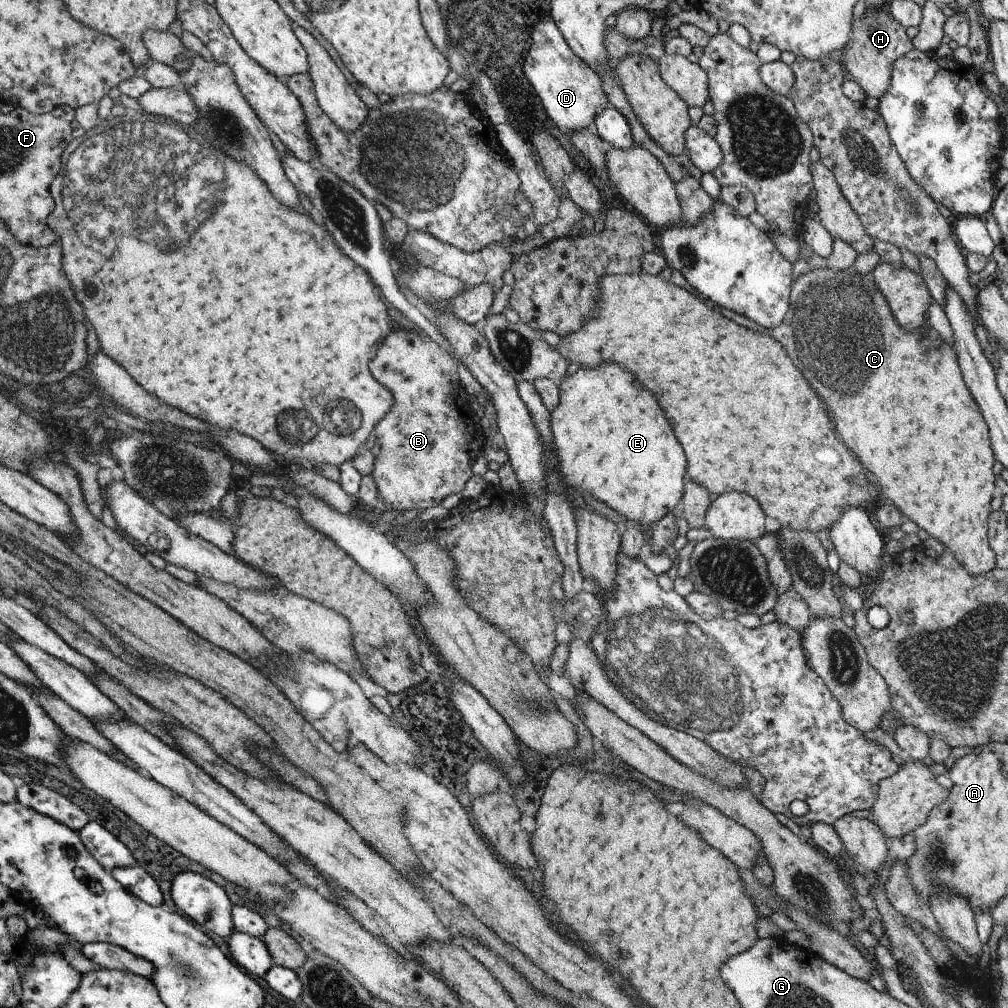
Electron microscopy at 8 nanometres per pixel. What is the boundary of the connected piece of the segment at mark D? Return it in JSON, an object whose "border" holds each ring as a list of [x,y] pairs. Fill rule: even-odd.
{"border":[[[542,18],[534,26],[531,38],[532,46],[524,70],[544,111],[562,133],[568,135],[578,130],[586,130],[596,120],[596,114],[610,106],[601,78],[572,52],[551,18]]]}

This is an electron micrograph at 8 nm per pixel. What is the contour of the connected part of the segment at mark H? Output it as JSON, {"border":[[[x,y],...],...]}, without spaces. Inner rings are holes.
{"border":[[[868,8],[862,18],[853,18],[852,38],[847,50],[842,52],[841,63],[849,77],[866,92],[866,95],[880,100],[892,82],[892,66],[896,58],[906,56],[915,47],[907,36],[907,30],[896,22],[886,10]]]}

